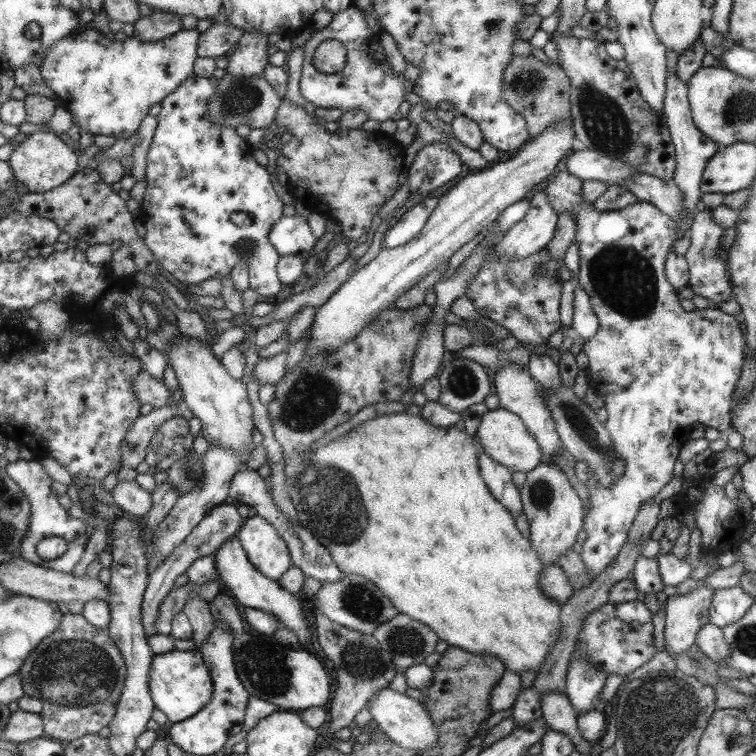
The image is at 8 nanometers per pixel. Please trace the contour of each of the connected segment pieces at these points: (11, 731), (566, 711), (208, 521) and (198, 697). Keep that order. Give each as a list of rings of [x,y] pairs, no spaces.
[[[19,708],[12,714],[11,721],[3,733],[3,740],[18,745],[46,735],[46,719],[42,715],[26,712]]]
[[[543,694],[540,696],[542,704],[542,719],[550,731],[561,732],[574,743],[574,752],[588,754],[592,745],[583,739],[578,731],[577,711],[571,707],[570,700],[564,694]]]
[[[217,504],[213,509],[205,514],[197,526],[185,537],[185,540],[178,547],[171,550],[170,554],[159,563],[153,571],[149,572],[149,580],[147,580],[143,601],[141,604],[141,621],[147,637],[151,634],[157,634],[156,622],[158,619],[158,608],[165,600],[167,594],[173,589],[173,582],[180,574],[186,572],[191,564],[202,556],[213,554],[214,550],[221,546],[222,542],[235,535],[243,519],[239,517],[235,504]]]
[[[173,648],[171,651],[154,655],[150,662],[149,684],[154,709],[159,710],[172,724],[194,717],[210,702],[214,694],[210,671],[195,648],[191,651]]]

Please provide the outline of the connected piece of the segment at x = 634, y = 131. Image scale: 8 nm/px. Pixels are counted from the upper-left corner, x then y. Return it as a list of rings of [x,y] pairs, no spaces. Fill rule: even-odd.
[[[554,30],[548,40],[555,44],[557,65],[570,82],[570,121],[577,147],[630,164],[637,173],[671,180],[677,153],[665,118],[642,98],[629,65],[609,57],[600,39],[585,38],[582,33],[571,36]]]

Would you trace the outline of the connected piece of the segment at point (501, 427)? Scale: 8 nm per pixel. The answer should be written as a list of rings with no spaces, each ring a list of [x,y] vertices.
[[[503,407],[489,409],[483,413],[475,432],[479,438],[485,453],[490,455],[495,462],[502,463],[511,472],[529,472],[533,470],[542,460],[541,449],[536,438],[526,429],[526,425],[518,415]]]

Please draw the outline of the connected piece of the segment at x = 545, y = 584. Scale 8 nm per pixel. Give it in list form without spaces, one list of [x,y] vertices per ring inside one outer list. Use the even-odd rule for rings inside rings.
[[[556,564],[543,566],[537,577],[537,586],[540,592],[559,606],[565,604],[573,593],[564,570]]]

